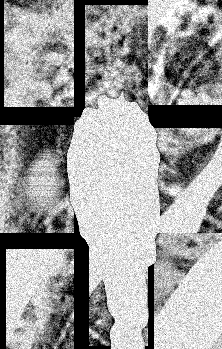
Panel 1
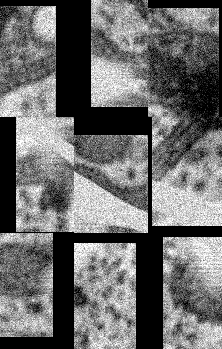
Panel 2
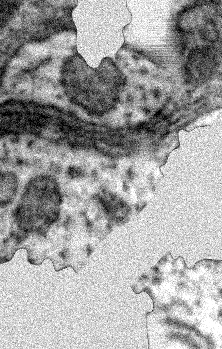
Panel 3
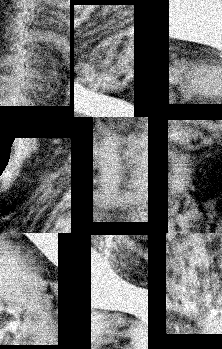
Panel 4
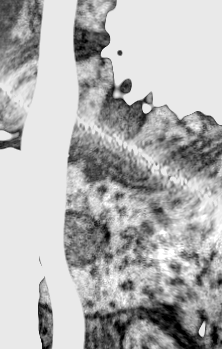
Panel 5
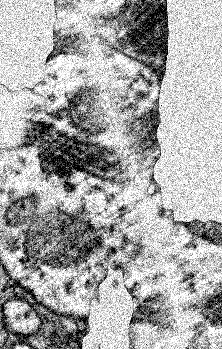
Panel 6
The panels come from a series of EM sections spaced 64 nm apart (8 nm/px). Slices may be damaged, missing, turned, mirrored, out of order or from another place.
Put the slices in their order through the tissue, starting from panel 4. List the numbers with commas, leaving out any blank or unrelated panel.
4, 3, 1, 5, 6, 2

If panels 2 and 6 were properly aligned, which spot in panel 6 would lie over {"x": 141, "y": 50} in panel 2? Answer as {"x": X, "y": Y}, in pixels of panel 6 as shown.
{"x": 106, "y": 8}

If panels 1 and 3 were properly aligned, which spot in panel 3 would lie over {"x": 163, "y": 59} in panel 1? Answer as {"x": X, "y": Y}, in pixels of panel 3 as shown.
{"x": 20, "y": 204}

